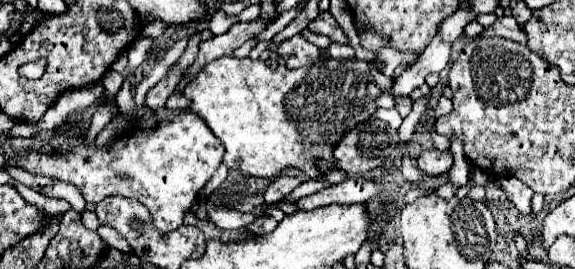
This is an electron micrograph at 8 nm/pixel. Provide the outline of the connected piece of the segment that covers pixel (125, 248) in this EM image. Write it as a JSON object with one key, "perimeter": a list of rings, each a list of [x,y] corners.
{"perimeter":[[[101,225],[97,231],[99,231],[99,237],[103,237],[103,239],[107,241],[109,247],[115,247],[115,249],[119,249],[119,251],[123,251],[123,253],[129,253],[129,251],[131,251],[129,243],[125,241],[125,237],[123,237],[119,231],[115,231],[115,229],[111,229],[111,227],[103,227],[103,225]]]}

